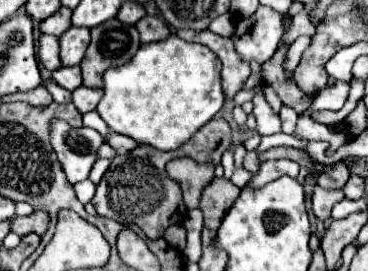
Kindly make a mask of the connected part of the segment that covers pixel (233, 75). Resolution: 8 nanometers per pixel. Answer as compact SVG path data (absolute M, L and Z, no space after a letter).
M176 31L176 35L184 41L192 41L192 43L202 43L206 45L210 51L214 51L218 55L218 59L222 61L222 87L224 87L224 95L228 99L234 99L234 95L242 89L244 81L250 77L250 65L244 63L240 59L240 55L234 49L234 43L226 37L220 37L212 31Z

